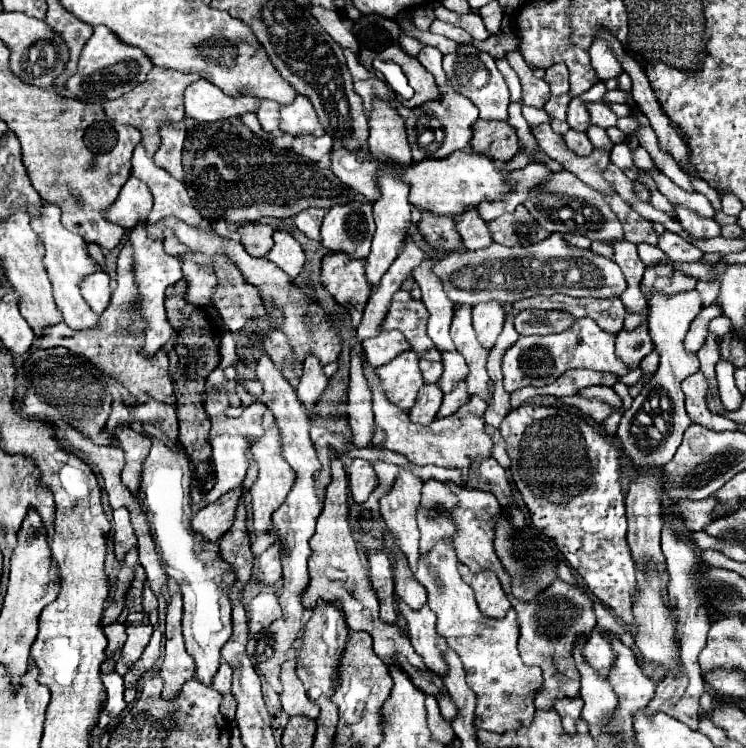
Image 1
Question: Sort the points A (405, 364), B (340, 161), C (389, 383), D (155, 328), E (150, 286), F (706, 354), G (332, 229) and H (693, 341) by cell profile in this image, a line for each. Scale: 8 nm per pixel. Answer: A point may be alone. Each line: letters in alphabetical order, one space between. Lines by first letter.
A C
B
D E
F
G
H

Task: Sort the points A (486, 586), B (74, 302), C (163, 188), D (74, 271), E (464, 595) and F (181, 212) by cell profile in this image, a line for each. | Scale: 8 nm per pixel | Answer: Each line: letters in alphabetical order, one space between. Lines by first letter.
A
B D
C F
E

